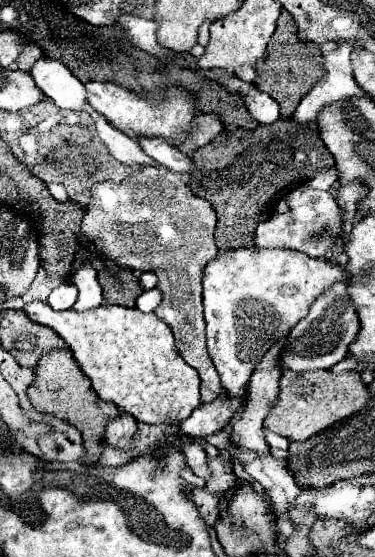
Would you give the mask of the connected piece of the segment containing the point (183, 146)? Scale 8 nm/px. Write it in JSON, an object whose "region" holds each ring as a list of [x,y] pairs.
{"region":[[[208,112],[208,114],[200,114],[196,118],[196,126],[190,134],[188,140],[184,142],[172,142],[176,148],[180,148],[182,152],[190,154],[190,150],[196,150],[204,144],[208,144],[210,140],[214,140],[216,134],[220,134],[224,130],[224,122],[214,114],[214,112]]]}

